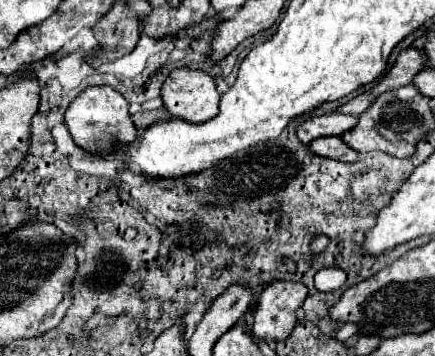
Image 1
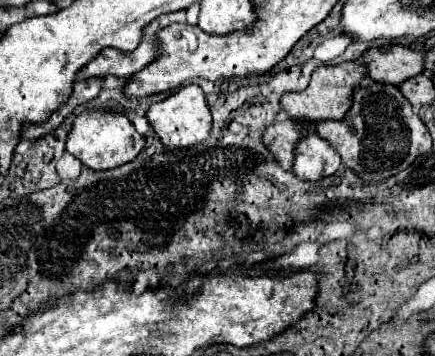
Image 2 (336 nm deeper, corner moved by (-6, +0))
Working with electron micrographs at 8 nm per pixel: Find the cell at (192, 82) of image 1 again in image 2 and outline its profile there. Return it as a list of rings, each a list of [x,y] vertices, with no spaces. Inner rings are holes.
[[[186,85],[178,91],[174,91],[164,101],[150,105],[146,117],[166,147],[178,147],[180,149],[180,147],[196,145],[196,143],[204,141],[212,129],[212,113],[210,113],[206,95],[204,95],[200,85]]]

